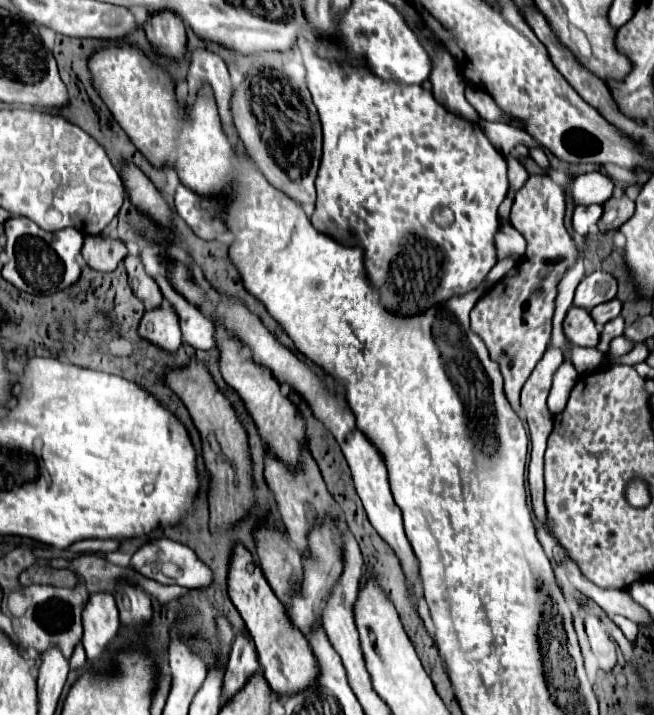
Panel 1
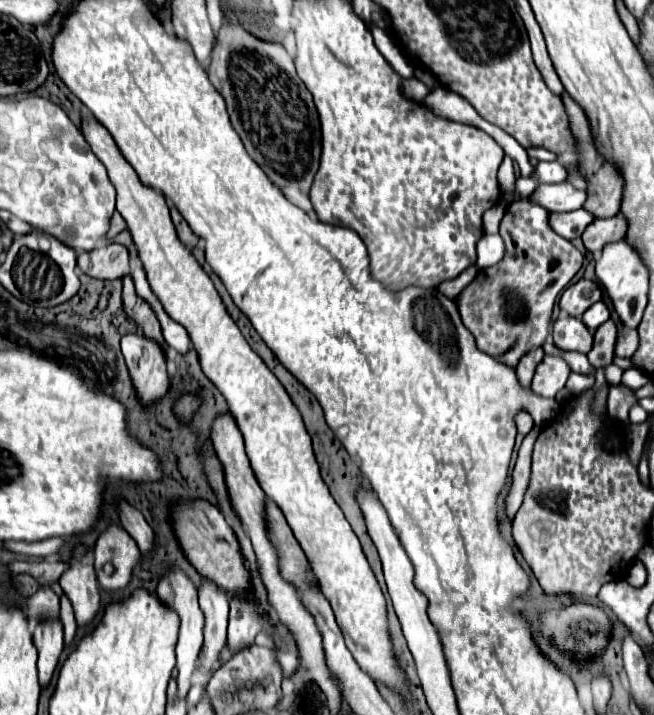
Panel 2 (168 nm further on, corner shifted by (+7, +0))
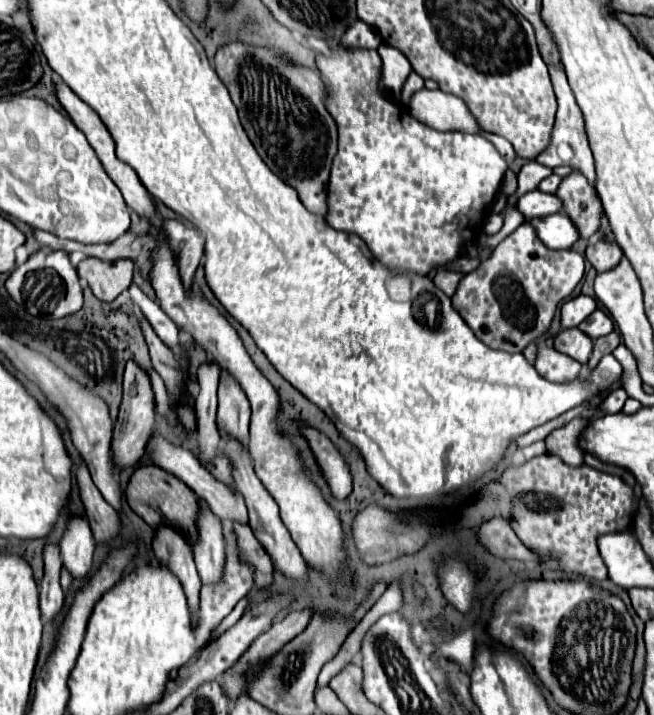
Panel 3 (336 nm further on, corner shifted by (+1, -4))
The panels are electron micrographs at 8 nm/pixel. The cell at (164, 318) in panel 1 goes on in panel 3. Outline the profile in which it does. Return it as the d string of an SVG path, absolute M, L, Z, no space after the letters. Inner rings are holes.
M127 362L125 368L125 384L123 384L123 402L119 408L119 418L117 418L117 438L113 438L113 464L119 470L125 470L129 466L135 466L141 456L145 454L145 444L149 436L155 432L155 396L151 390L151 380L149 376L135 364Z

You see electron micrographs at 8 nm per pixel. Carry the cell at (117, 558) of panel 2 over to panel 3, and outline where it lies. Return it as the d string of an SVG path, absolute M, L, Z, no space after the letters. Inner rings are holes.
M85 462L79 464L75 478L77 478L79 496L85 506L85 514L87 514L87 520L89 520L89 526L91 526L95 540L107 542L111 536L117 536L117 532L119 532L117 512L103 500L101 492L95 488Z

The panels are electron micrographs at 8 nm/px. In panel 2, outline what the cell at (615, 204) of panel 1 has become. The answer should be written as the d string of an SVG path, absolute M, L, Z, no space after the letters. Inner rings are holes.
M623 214L611 218L595 218L583 232L583 244L589 252L597 254L605 244L621 240L627 234L627 218Z

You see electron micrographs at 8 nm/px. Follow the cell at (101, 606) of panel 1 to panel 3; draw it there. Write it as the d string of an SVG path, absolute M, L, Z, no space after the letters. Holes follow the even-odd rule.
M73 516L67 522L67 530L61 538L61 558L63 566L71 572L73 578L85 578L91 570L95 540L85 518Z

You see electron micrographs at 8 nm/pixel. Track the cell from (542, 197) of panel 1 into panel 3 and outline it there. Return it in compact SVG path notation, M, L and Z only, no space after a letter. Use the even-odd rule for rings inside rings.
M521 224L473 272L459 280L451 298L453 308L489 348L523 352L551 324L557 304L571 296L581 282L585 258L575 250L549 250L535 236L531 224Z

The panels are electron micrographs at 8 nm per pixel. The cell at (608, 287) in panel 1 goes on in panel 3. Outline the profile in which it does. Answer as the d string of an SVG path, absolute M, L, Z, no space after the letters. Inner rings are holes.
M581 294L577 298L571 298L569 302L565 302L561 306L561 330L579 326L595 308L597 308L597 304L589 296Z

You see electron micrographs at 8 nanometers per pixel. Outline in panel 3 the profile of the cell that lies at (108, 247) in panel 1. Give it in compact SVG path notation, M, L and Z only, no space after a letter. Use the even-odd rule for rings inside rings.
M85 258L77 264L79 278L85 278L91 292L103 300L115 300L123 290L129 288L133 280L133 262L131 260L117 260L117 262L103 262L99 258Z

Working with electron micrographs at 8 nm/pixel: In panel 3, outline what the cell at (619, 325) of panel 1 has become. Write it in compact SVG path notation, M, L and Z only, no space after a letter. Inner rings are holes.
M611 332L611 334L607 334L607 336L603 336L603 338L597 338L595 342L593 342L593 352L591 352L591 358L589 358L589 368L595 368L597 366L597 362L605 356L605 354L611 354L617 346L621 344L621 336L617 334L617 332Z

